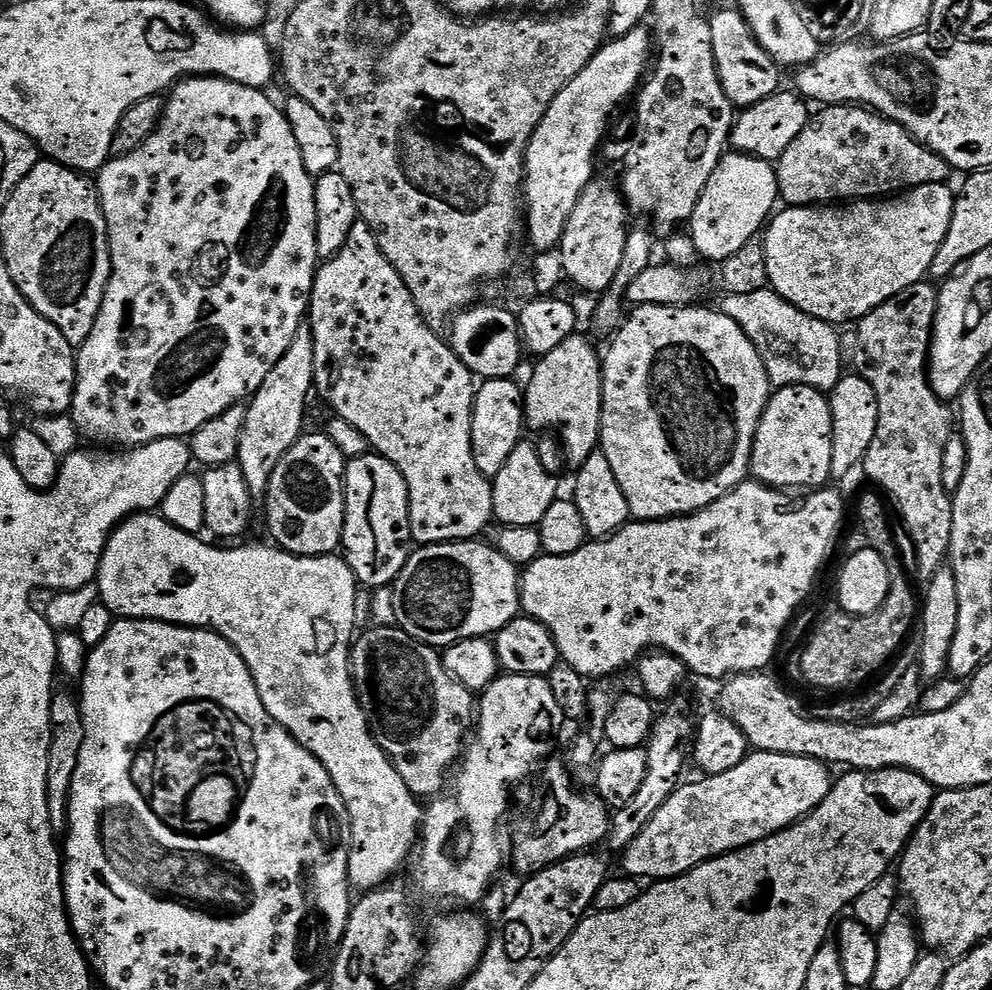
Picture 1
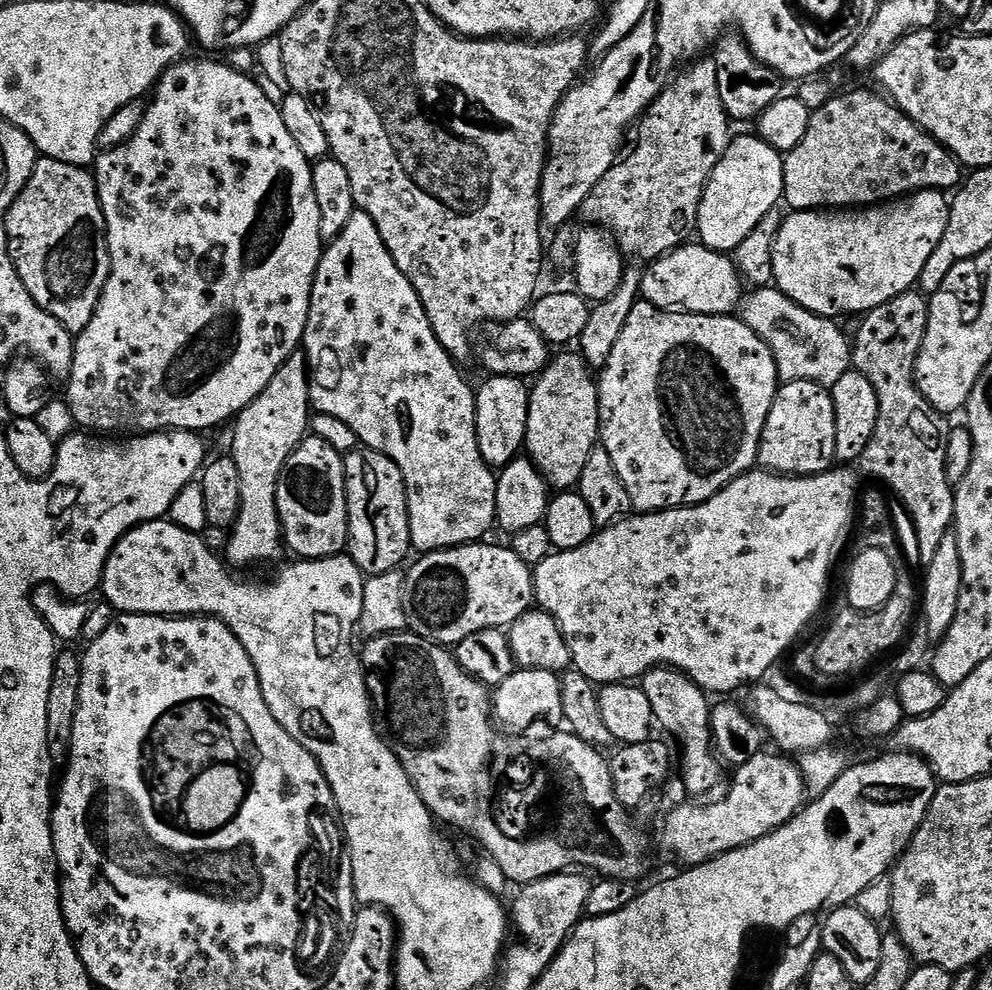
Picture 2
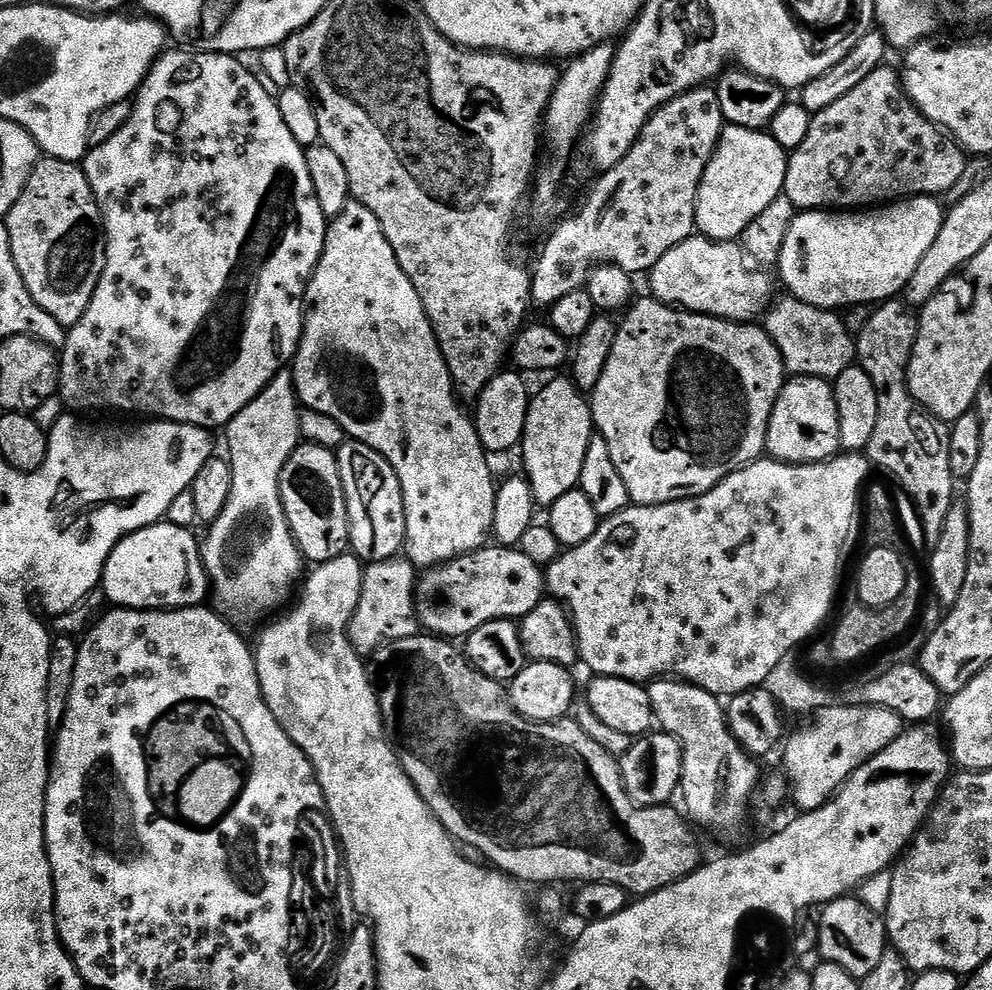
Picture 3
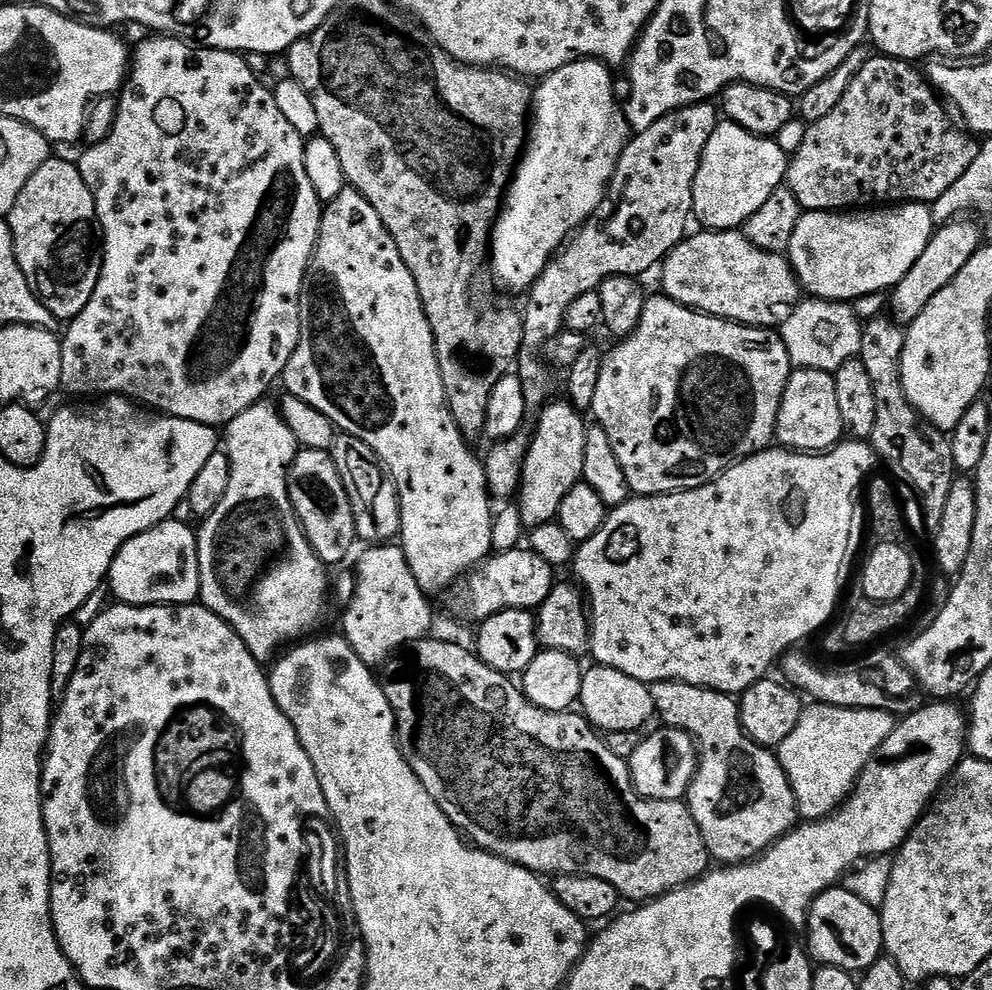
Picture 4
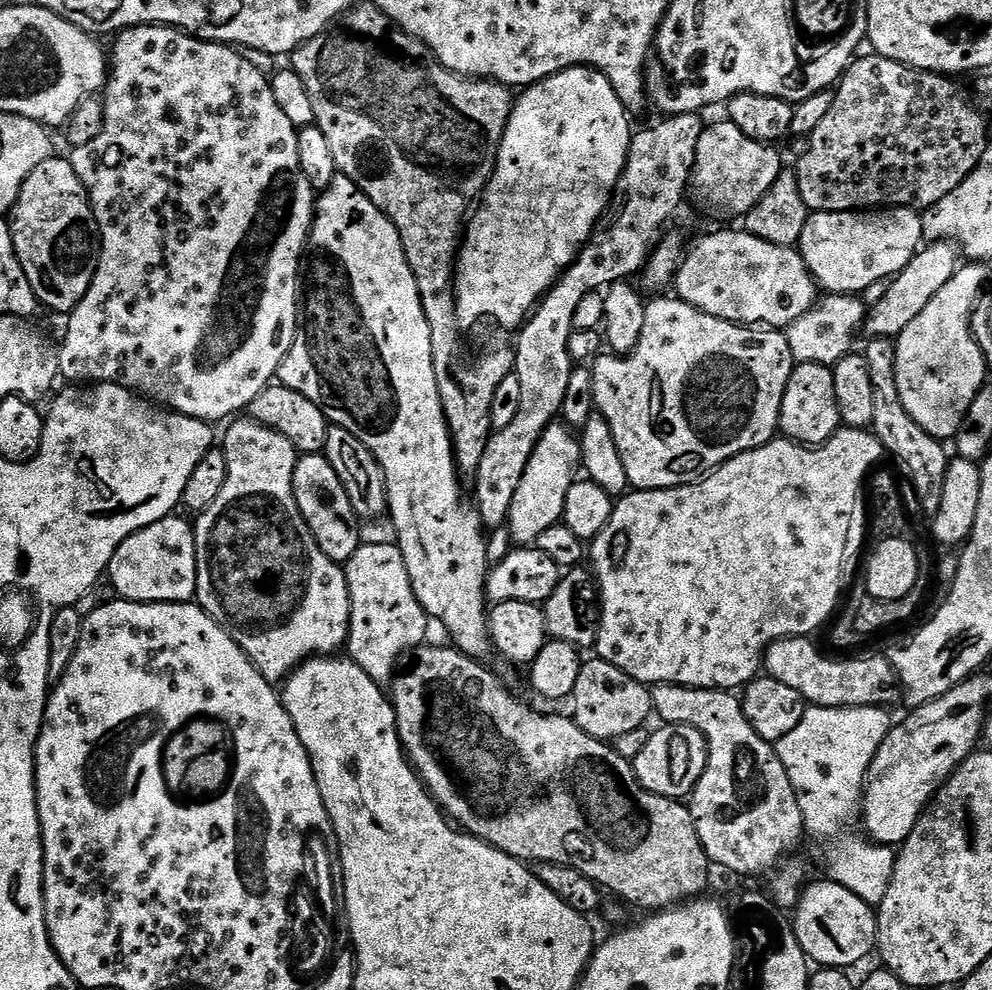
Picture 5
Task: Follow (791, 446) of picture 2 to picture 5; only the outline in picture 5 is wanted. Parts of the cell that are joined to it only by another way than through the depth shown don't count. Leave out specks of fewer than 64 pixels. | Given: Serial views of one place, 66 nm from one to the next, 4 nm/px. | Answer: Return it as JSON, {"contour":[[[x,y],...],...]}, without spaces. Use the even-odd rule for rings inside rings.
{"contour":[[[796,364],[790,374],[790,382],[786,382],[786,394],[782,394],[779,431],[787,439],[795,440],[797,444],[819,446],[825,444],[839,427],[841,423],[838,398],[834,394],[834,374],[831,367],[827,364]]]}

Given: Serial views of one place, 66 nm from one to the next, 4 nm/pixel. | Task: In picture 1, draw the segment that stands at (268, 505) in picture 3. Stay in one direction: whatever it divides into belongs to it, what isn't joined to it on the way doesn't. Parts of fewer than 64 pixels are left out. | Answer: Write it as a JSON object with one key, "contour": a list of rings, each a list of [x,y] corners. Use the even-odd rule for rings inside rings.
{"contour":[[[305,322],[294,334],[286,354],[282,354],[274,370],[266,374],[266,382],[262,382],[262,386],[252,393],[246,404],[248,413],[236,460],[242,474],[246,474],[246,486],[250,486],[253,497],[267,497],[274,466],[282,462],[282,454],[286,454],[286,450],[290,450],[290,446],[294,446],[294,442],[305,431],[304,415],[308,412],[308,395],[313,395],[315,382],[312,325]]]}

